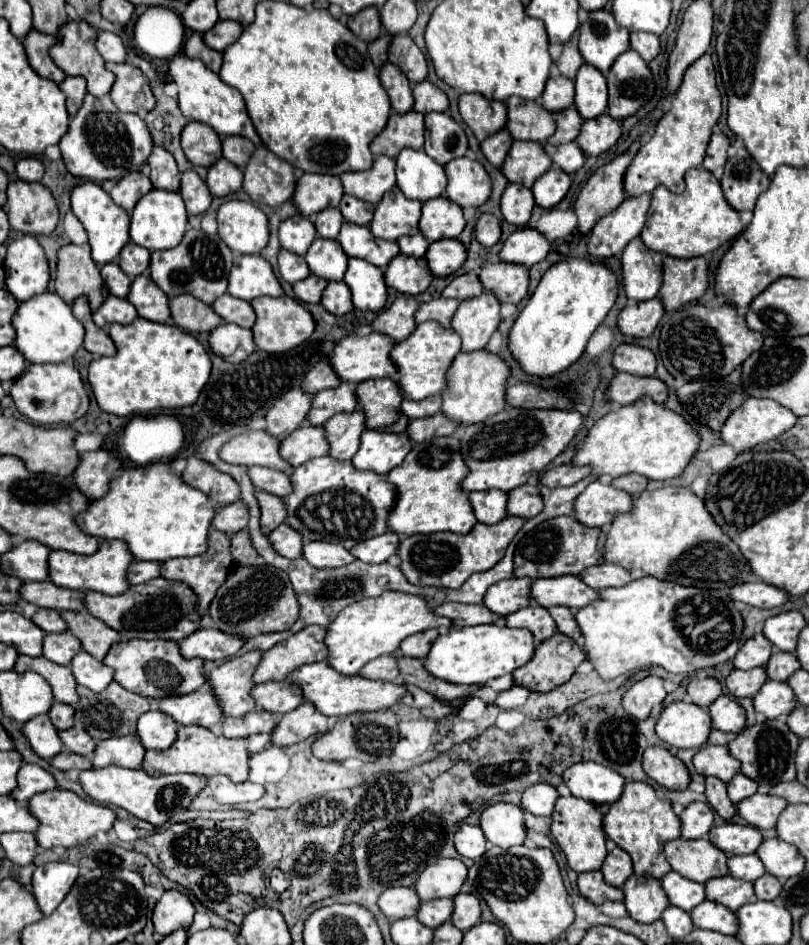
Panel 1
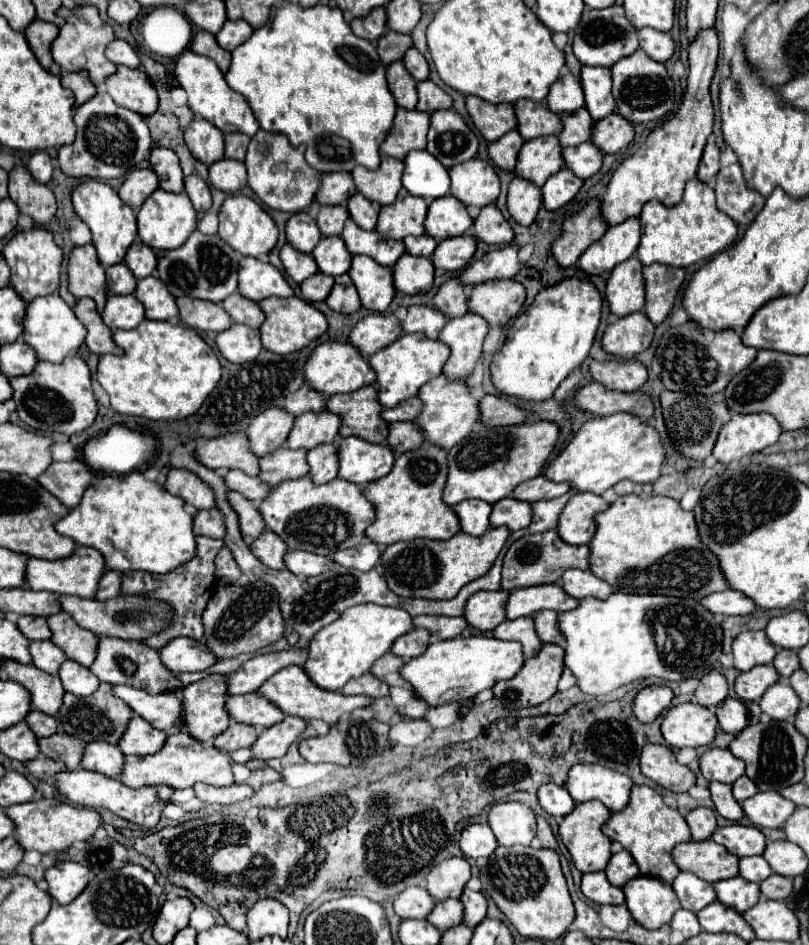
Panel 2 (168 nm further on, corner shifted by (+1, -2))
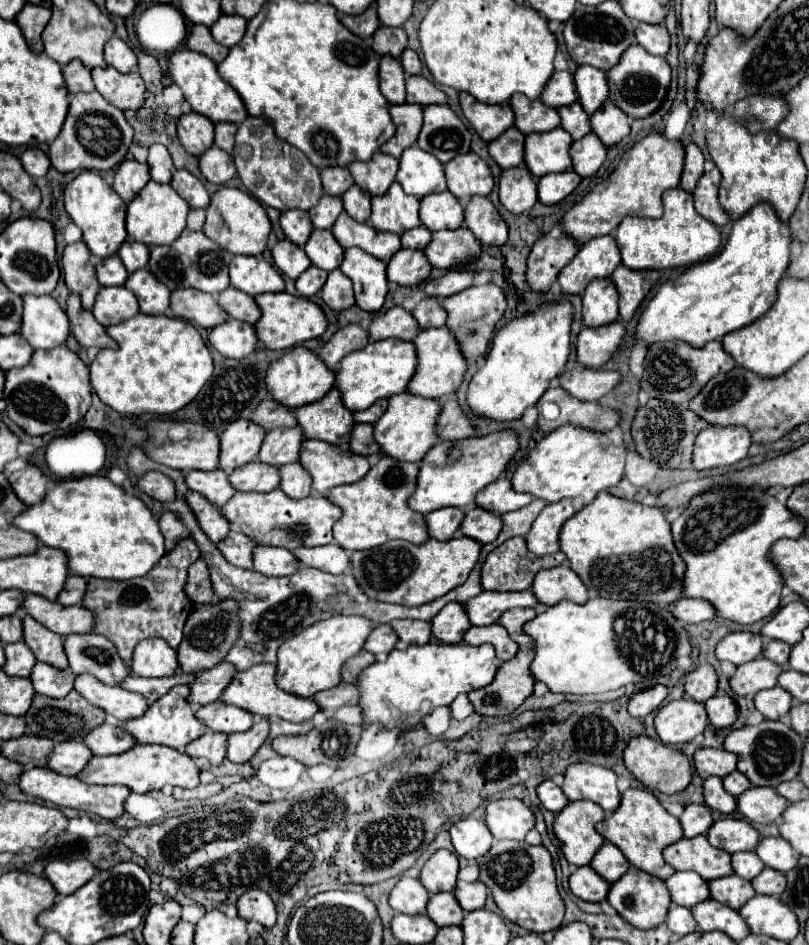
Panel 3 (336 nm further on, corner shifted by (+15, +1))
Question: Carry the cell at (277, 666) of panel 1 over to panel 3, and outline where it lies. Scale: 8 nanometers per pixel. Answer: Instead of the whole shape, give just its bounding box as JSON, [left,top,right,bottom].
[189,661,237,705]

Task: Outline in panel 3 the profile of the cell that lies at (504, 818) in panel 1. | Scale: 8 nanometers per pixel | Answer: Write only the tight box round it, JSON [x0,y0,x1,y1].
[483,799,535,841]

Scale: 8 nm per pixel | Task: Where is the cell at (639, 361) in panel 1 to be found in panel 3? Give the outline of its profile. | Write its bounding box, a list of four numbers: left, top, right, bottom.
[559,367,621,401]

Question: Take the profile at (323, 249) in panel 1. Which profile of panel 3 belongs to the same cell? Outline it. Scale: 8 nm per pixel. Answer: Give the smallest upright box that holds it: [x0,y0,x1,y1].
[305,229,345,271]

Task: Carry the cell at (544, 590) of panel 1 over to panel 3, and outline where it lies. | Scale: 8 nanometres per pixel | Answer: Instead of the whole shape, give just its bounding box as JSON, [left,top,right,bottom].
[465,591,541,625]

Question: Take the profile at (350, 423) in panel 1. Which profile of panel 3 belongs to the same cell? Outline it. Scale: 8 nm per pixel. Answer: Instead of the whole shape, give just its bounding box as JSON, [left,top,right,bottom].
[281,463,311,499]

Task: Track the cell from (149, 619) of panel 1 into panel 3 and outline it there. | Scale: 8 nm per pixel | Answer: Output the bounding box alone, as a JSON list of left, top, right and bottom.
[23,595,95,637]

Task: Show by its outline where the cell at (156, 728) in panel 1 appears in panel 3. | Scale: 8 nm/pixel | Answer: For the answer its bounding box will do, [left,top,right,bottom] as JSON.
[83,723,137,755]

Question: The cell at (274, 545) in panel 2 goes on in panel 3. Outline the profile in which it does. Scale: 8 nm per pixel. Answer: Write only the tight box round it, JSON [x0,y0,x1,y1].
[217,531,257,569]

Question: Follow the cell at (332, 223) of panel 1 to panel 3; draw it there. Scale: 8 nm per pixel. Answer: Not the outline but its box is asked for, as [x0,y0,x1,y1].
[309,195,343,229]

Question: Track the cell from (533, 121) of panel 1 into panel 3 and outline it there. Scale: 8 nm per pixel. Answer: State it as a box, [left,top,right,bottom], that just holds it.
[509,93,559,135]

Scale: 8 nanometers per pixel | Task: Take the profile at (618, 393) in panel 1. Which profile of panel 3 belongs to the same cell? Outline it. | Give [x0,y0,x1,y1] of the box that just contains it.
[537,387,621,433]

